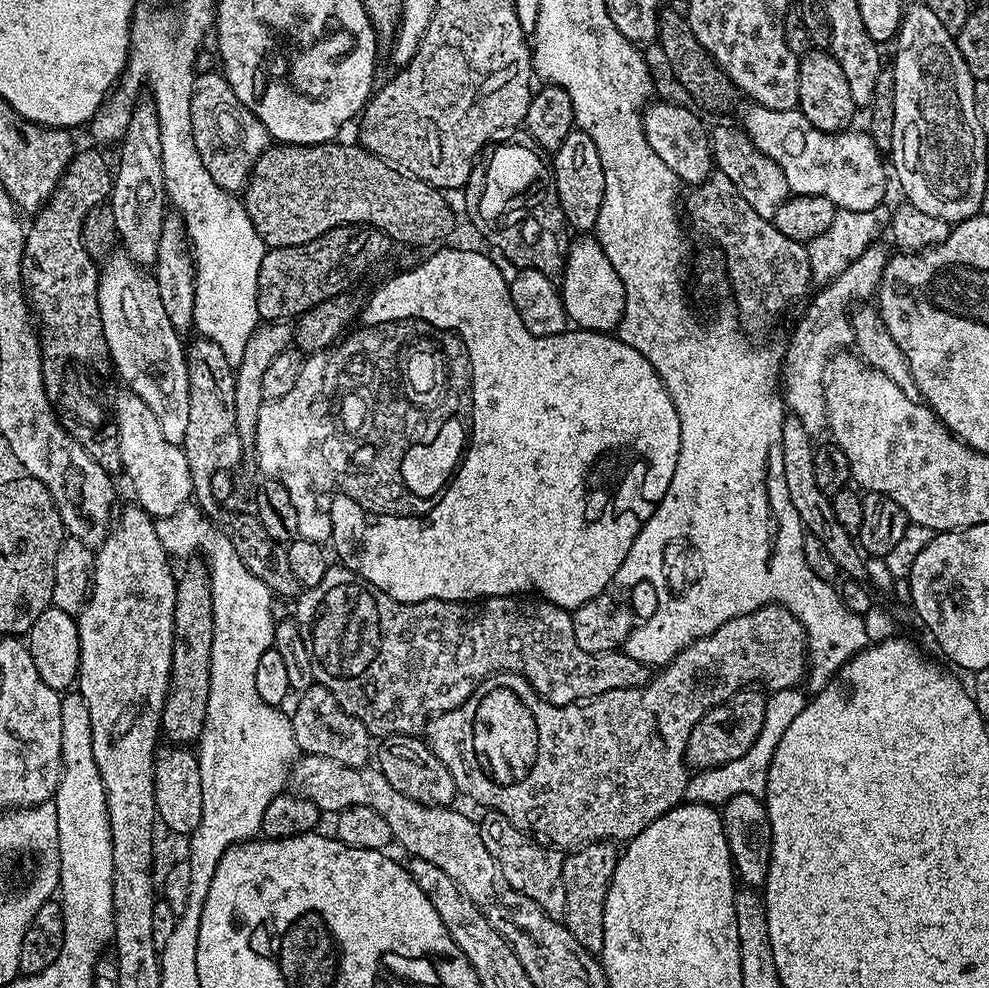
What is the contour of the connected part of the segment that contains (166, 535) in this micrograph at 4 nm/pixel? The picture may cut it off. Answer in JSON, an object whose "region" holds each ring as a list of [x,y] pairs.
{"region":[[[186,503],[174,514],[159,517],[155,525],[158,542],[173,557],[192,556],[200,548],[201,554],[208,556],[206,564],[212,581],[214,646],[210,650],[210,702],[198,741],[202,818],[191,833],[196,841],[190,844],[190,894],[192,904],[199,906],[210,890],[210,882],[214,882],[214,870],[218,870],[222,854],[236,844],[260,836],[262,814],[274,797],[285,791],[298,749],[289,713],[264,702],[255,686],[258,662],[276,639],[272,591],[246,568],[230,538],[195,503]]]}

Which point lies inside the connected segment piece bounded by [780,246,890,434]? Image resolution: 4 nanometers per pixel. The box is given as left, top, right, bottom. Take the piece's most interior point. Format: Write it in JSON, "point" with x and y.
{"point":[825,329]}

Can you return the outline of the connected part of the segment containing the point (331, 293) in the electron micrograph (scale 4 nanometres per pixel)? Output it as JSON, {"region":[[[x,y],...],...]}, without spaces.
{"region":[[[358,224],[335,228],[297,248],[268,248],[258,270],[258,314],[261,321],[288,322],[330,298],[347,293],[355,280],[362,279],[375,264],[387,258],[391,248],[394,248],[394,242],[382,230]]]}

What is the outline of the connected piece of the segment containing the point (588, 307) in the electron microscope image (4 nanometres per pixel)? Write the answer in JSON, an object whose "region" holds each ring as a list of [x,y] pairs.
{"region":[[[580,234],[569,243],[568,257],[564,260],[564,270],[558,287],[564,298],[568,319],[577,329],[607,333],[619,329],[626,306],[622,278],[618,278],[614,266],[610,266],[610,258],[606,258],[595,235]]]}

